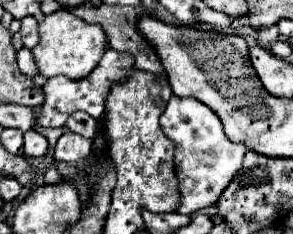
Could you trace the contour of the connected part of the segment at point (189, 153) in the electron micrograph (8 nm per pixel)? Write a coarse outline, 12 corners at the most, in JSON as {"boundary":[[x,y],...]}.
{"boundary":[[172,95],[160,117],[174,141],[176,211],[214,205],[246,147],[218,115]]}

